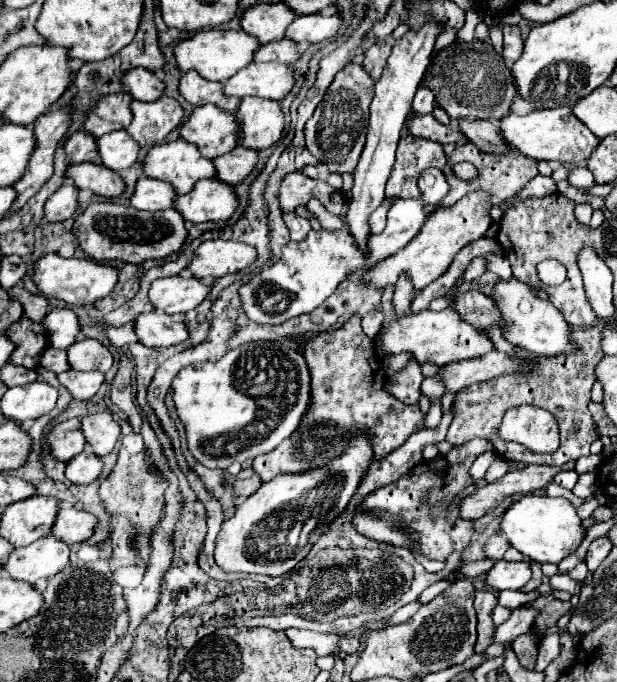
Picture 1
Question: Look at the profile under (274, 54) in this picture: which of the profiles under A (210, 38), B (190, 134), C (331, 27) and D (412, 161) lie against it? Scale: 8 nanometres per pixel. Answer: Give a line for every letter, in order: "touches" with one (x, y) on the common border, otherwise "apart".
A: touches (255, 52)
B: apart
C: touches (291, 40)
D: apart

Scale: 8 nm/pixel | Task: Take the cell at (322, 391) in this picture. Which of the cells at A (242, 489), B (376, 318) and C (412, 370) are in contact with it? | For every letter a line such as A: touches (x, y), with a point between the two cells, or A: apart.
A: touches (259, 477)
B: touches (363, 330)
C: touches (395, 395)

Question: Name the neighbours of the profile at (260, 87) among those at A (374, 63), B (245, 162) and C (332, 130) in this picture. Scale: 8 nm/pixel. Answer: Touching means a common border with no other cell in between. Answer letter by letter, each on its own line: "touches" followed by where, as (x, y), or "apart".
A: apart
B: apart
C: apart

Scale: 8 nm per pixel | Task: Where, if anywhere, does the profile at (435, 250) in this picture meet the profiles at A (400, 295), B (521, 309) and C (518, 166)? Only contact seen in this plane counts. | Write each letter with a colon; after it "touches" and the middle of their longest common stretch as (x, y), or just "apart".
A: touches (408, 278)
B: apart
C: touches (468, 193)

